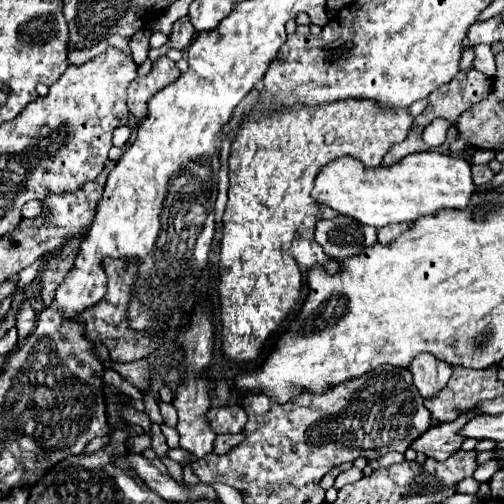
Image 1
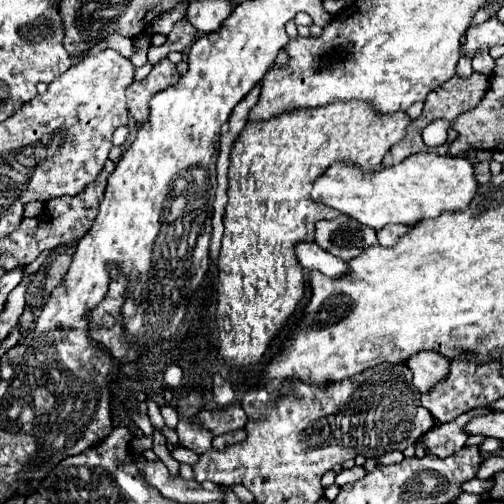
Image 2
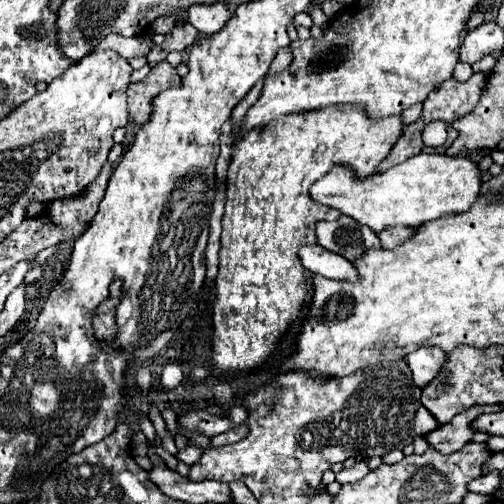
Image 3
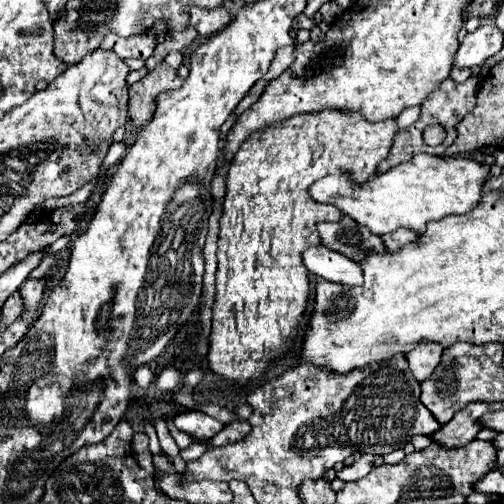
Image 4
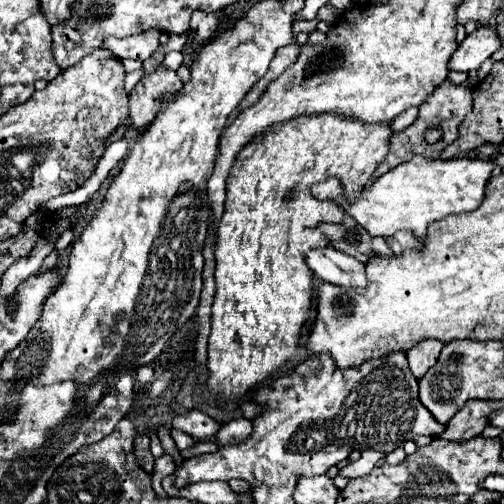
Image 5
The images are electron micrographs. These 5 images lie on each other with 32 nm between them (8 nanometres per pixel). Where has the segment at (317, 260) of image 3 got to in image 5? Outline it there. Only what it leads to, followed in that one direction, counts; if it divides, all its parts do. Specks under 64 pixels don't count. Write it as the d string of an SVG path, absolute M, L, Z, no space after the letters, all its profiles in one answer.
M318 248L312 252L306 252L306 264L324 282L332 282L342 288L366 286L364 264L334 248Z

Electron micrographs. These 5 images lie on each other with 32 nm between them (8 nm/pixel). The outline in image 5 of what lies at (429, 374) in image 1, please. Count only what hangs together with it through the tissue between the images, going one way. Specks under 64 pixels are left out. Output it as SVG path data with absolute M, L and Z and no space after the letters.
M422 340L406 354L410 370L418 380L428 372L428 368L432 368L432 364L436 364L436 358L440 356L442 348L444 344L440 340Z

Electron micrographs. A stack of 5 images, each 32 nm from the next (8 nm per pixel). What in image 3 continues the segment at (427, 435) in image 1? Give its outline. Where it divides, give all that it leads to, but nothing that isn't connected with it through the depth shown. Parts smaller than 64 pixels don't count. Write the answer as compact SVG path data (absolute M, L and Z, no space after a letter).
M474 406L468 408L466 412L460 412L454 420L450 420L444 426L438 426L436 430L428 432L426 442L436 448L436 452L440 454L452 454L458 452L464 444L468 444L468 440L472 438L472 430L470 430L470 422L474 418L478 418L484 412L494 412L498 410L498 406Z

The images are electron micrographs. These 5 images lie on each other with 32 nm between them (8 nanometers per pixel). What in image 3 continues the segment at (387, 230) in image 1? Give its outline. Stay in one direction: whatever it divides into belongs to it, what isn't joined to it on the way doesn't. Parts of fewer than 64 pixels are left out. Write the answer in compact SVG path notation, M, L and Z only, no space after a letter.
M388 228L388 232L380 232L378 238L380 238L380 244L382 248L396 248L396 244L408 240L412 236L412 228Z

